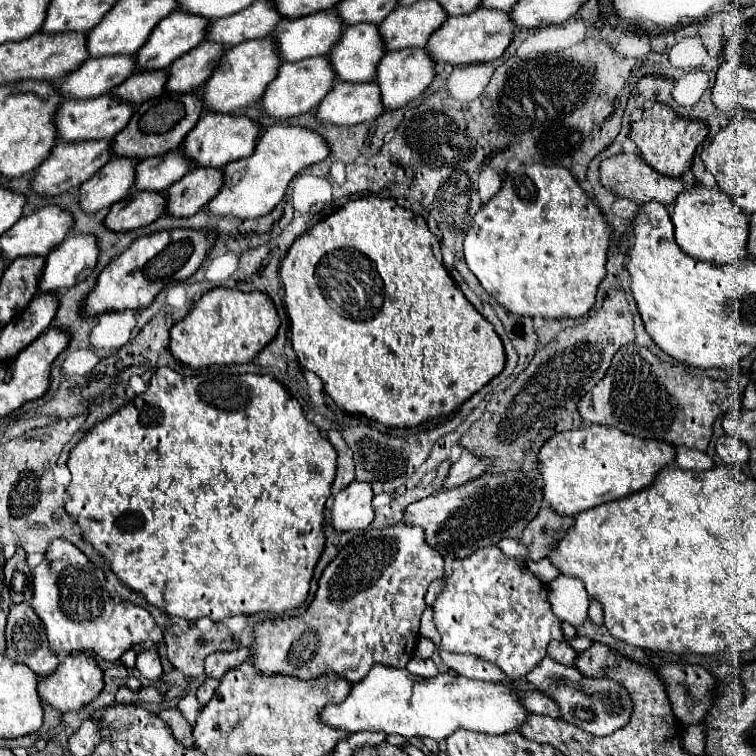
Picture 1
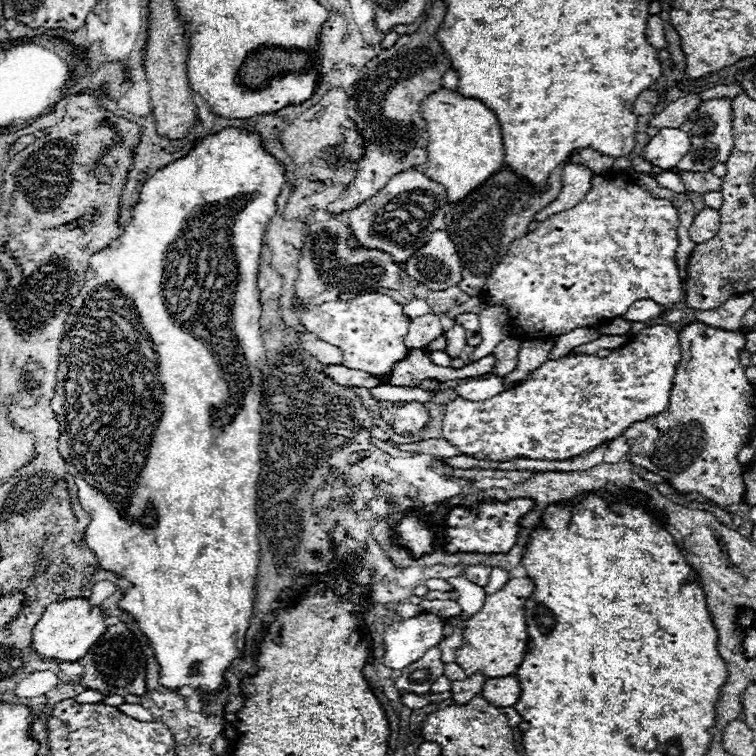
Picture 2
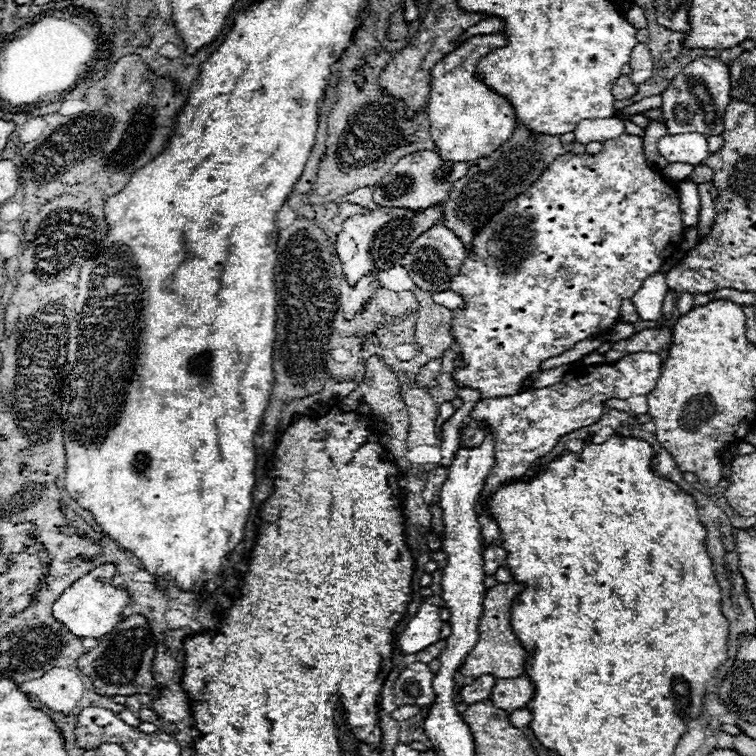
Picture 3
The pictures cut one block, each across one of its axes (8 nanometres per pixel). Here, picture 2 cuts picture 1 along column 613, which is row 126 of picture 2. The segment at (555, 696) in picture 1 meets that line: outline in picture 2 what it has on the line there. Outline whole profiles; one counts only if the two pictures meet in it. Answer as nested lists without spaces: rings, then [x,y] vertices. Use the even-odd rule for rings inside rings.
[[[714,98],[702,102],[692,114],[688,114],[688,120],[680,128],[690,136],[692,150],[676,168],[708,172],[714,164],[726,162],[732,152],[732,98]]]

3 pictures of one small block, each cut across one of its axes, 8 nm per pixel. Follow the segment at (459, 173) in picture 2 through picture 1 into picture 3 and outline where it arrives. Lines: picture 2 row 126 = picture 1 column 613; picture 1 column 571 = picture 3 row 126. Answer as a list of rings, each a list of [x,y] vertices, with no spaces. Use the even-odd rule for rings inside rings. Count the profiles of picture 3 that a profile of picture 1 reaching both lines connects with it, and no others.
[[[502,32],[472,36],[454,52],[446,54],[432,70],[432,90],[428,94],[426,112],[438,152],[442,152],[446,160],[468,162],[476,160],[478,156],[488,156],[494,152],[494,148],[502,146],[518,126],[512,104],[476,76],[478,60],[502,46],[508,46],[508,38]]]

